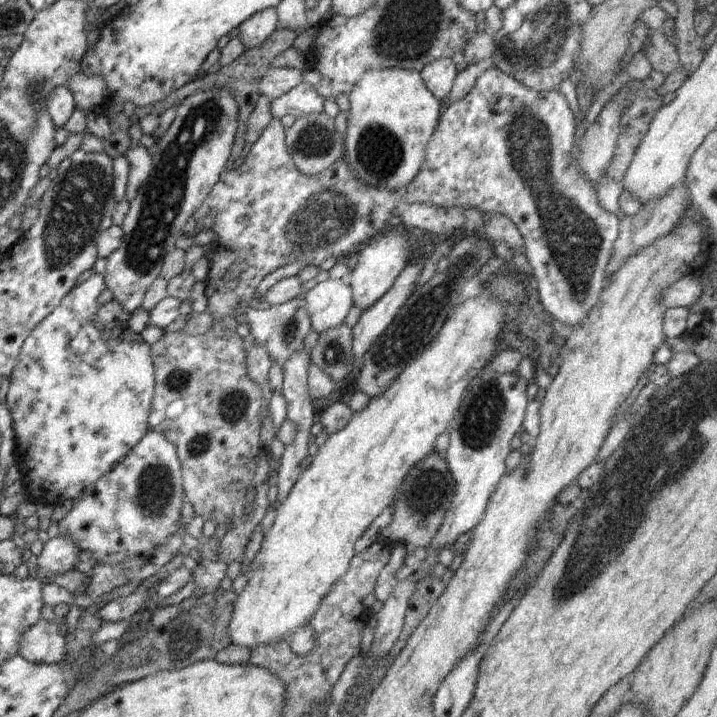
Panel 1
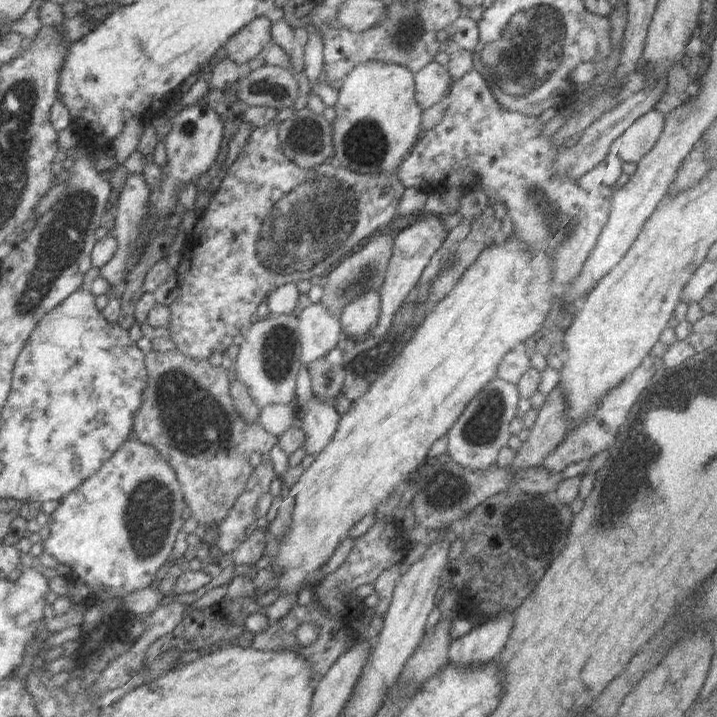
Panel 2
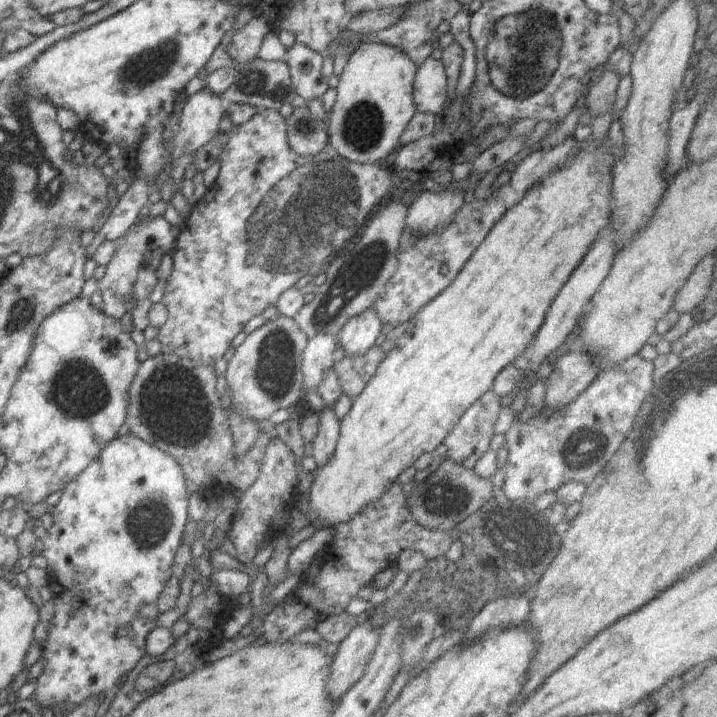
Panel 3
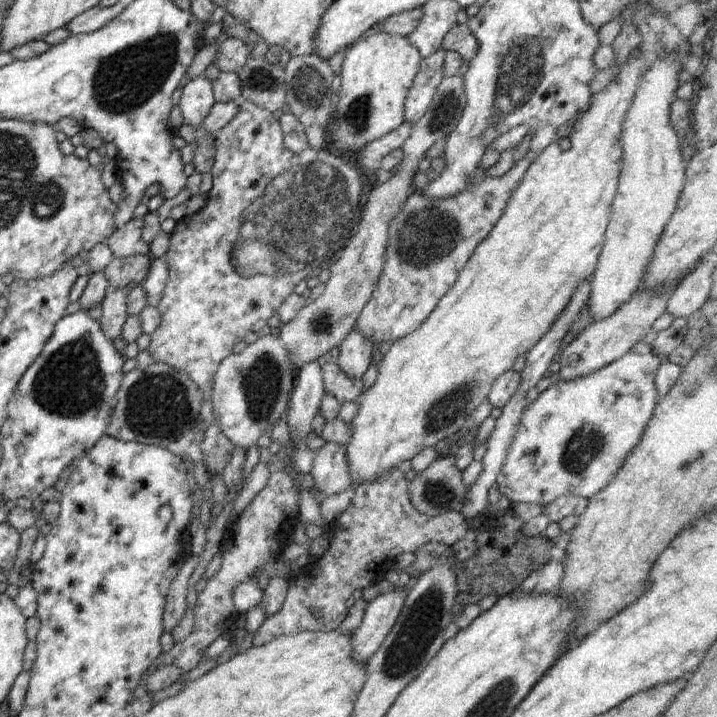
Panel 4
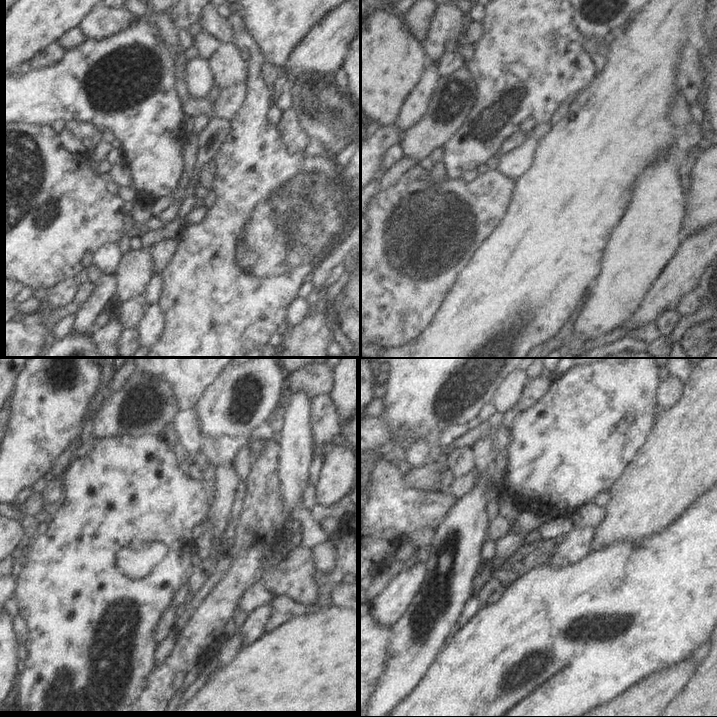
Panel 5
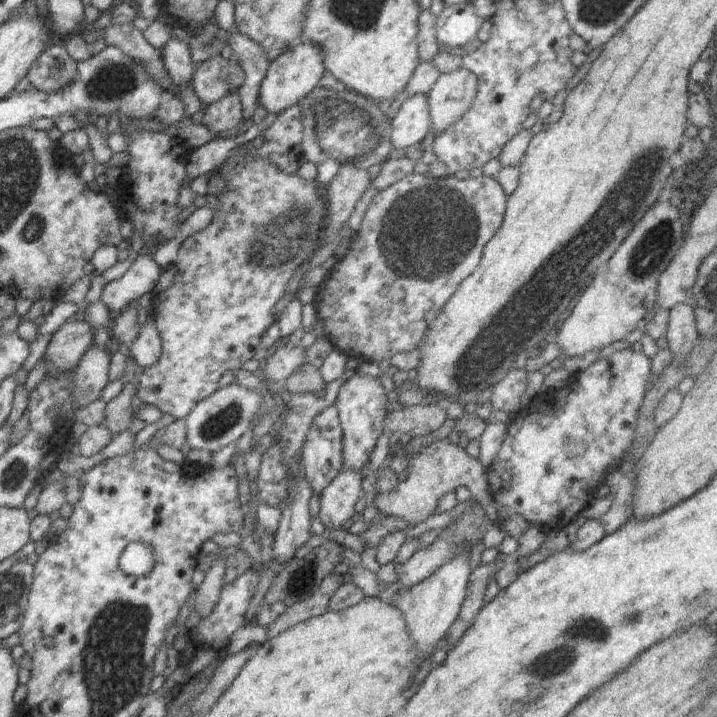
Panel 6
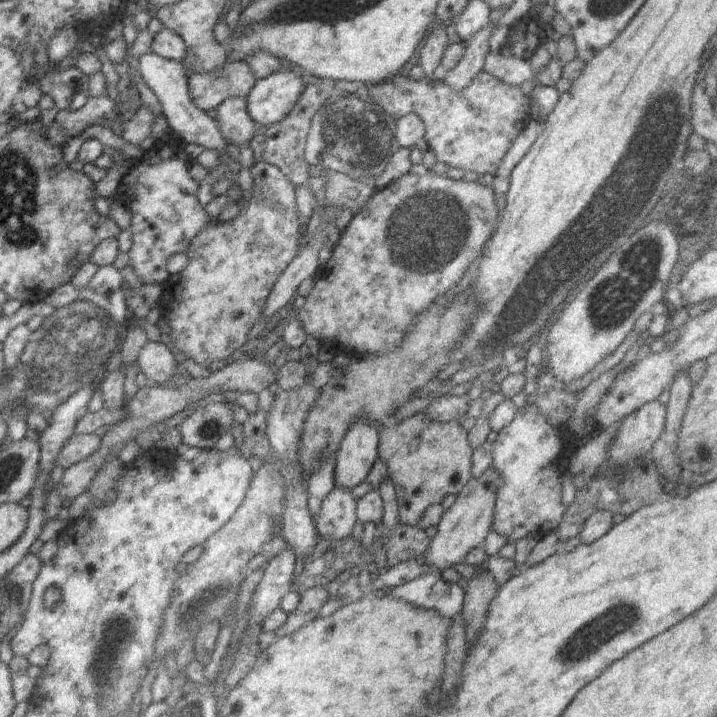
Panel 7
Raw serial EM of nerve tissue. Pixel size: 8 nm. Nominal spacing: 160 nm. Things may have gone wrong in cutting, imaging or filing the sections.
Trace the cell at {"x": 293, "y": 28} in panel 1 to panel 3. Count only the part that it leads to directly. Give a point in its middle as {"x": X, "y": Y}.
{"x": 306, "y": 66}

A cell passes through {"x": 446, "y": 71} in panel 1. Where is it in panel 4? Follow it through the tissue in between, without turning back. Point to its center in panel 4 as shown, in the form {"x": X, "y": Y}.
{"x": 430, "y": 74}

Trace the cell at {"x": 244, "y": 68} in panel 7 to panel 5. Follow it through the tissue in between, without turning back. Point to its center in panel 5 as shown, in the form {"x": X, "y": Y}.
{"x": 228, "y": 67}

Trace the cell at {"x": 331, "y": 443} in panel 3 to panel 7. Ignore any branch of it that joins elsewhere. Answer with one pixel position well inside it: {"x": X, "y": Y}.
{"x": 338, "y": 515}

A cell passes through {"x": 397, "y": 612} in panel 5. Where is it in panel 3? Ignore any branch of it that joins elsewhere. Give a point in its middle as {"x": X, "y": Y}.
{"x": 355, "y": 653}

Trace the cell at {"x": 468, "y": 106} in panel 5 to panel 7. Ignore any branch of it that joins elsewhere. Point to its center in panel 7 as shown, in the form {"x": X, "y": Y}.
{"x": 477, "y": 47}

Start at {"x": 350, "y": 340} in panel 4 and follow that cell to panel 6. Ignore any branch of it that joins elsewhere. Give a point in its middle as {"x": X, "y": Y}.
{"x": 362, "y": 405}

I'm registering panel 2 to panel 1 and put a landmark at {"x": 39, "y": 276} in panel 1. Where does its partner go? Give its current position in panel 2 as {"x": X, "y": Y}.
{"x": 34, "y": 281}

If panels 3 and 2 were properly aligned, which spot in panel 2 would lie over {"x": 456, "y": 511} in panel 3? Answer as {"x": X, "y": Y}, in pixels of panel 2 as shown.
{"x": 461, "y": 506}

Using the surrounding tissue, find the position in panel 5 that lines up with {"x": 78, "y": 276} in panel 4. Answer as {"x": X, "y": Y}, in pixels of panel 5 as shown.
{"x": 83, "y": 273}

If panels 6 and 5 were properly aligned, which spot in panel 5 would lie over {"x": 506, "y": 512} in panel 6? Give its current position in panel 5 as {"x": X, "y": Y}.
{"x": 508, "y": 511}

